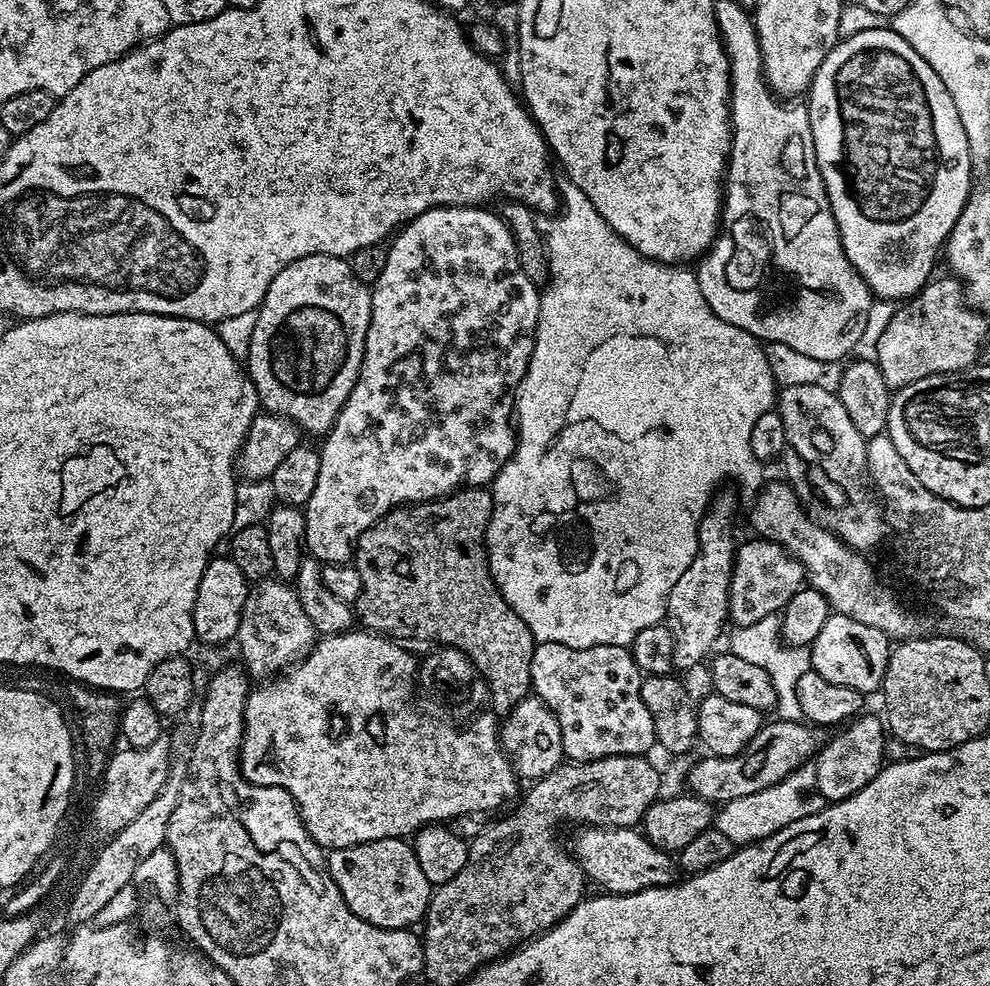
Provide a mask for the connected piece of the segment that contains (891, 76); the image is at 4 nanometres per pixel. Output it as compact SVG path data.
M887 27L866 30L862 34L854 34L837 42L814 74L812 87L806 93L806 107L808 121L812 127L816 161L828 191L828 201L840 231L840 241L846 250L846 258L850 258L852 269L866 282L873 297L893 302L907 301L915 296L933 275L932 266L936 262L936 255L939 252L941 255L948 235L952 233L954 222L958 222L958 214L962 214L968 194L974 188L972 155L968 149L966 130L962 130L958 109L954 107L954 98L950 98L946 86L942 86L942 78L938 78L938 74L930 70L926 58L922 58L922 54L918 54L914 46L910 46L910 42L906 42L898 33L893 32L891 27Z

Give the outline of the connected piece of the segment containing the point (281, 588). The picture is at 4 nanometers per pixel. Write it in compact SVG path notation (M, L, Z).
M269 578L249 587L234 644L240 647L242 667L253 681L263 682L299 664L316 647L317 639L314 622L302 610L302 602L291 583Z

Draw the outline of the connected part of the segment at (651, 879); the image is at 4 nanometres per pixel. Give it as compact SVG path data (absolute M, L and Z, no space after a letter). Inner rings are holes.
M584 826L572 840L571 855L575 856L580 864L580 869L584 871L585 877L597 884L597 889L613 896L625 896L641 892L647 888L665 888L673 883L678 876L678 864L669 853L656 848L645 838L643 831L636 828L598 828L595 826Z

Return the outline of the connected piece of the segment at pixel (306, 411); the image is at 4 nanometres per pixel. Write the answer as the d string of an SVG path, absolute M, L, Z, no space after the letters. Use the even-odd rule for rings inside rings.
M318 254L290 262L290 266L283 268L270 282L256 312L254 338L250 340L246 371L256 387L260 408L293 420L301 433L327 434L346 398L350 398L350 390L354 390L364 357L371 313L369 285L354 278L352 265L345 257Z

